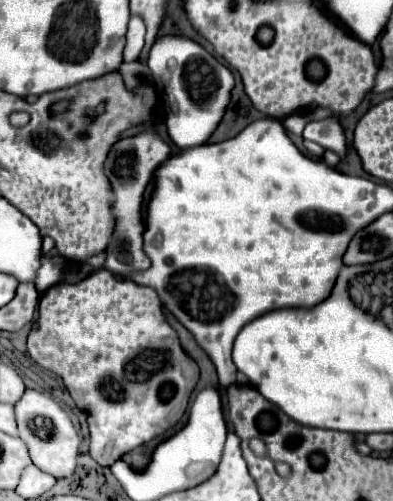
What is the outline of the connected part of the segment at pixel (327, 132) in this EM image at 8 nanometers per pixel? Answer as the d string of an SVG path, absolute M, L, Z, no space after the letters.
M335 117L309 121L303 129L303 137L319 143L325 149L335 151L339 157L345 157L345 135L343 135L341 123Z

